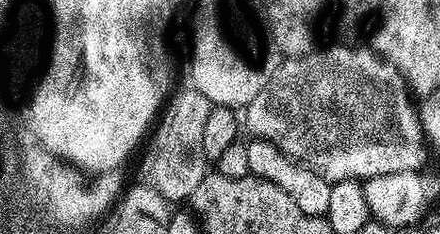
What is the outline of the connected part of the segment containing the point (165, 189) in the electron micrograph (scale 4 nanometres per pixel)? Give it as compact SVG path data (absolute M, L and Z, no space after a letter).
M194 89L183 91L180 95L172 94L150 132L149 142L146 144L147 152L143 155L142 178L168 201L190 200L197 185L203 179L205 174L203 130L212 106L205 93Z

